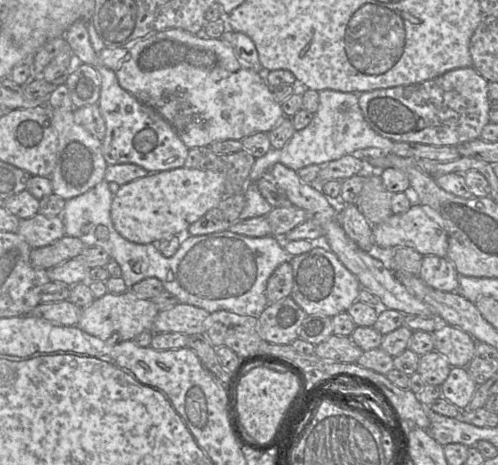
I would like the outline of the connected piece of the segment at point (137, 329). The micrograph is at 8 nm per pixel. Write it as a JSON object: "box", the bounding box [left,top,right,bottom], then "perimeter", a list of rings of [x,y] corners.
{"box":[77,289,158,341],"perimeter":[[[129,289],[122,294],[108,292],[83,309],[77,326],[103,340],[130,341],[144,331],[152,331],[152,324],[158,313],[153,300],[141,298]]]}

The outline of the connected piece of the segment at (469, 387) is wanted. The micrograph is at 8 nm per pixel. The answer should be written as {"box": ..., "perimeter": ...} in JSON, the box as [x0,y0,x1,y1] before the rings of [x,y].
{"box":[441,367,477,409],"perimeter":[[[451,367],[447,379],[441,385],[442,397],[460,409],[466,409],[477,387],[466,368]]]}

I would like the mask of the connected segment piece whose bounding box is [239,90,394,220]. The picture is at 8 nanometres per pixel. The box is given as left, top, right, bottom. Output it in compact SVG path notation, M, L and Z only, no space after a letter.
M334 90L319 92L319 107L313 114L310 124L300 131L295 131L281 149L271 148L264 156L256 159L245 188L246 204L240 213L240 220L266 216L273 209L261 195L256 182L268 176L270 169L276 163L298 171L313 164L323 166L359 149L380 148L384 153L390 152L394 141L379 135L369 126L359 107L358 96L359 94Z

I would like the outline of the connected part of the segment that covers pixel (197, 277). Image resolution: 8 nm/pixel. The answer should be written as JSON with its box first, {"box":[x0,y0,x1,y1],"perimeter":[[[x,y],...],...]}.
{"box":[62,181,290,318],"perimeter":[[[102,181],[86,193],[66,200],[62,219],[66,235],[77,237],[87,246],[103,248],[111,259],[116,260],[122,269],[121,277],[130,289],[146,278],[159,279],[164,290],[172,293],[179,303],[192,305],[213,313],[219,310],[233,312],[238,315],[258,318],[267,306],[266,286],[275,269],[286,261],[290,255],[286,252],[281,238],[273,235],[265,237],[247,237],[230,230],[200,236],[184,235],[176,253],[165,257],[157,244],[137,244],[124,238],[114,227],[111,218],[111,205],[114,195],[108,182]]]}

